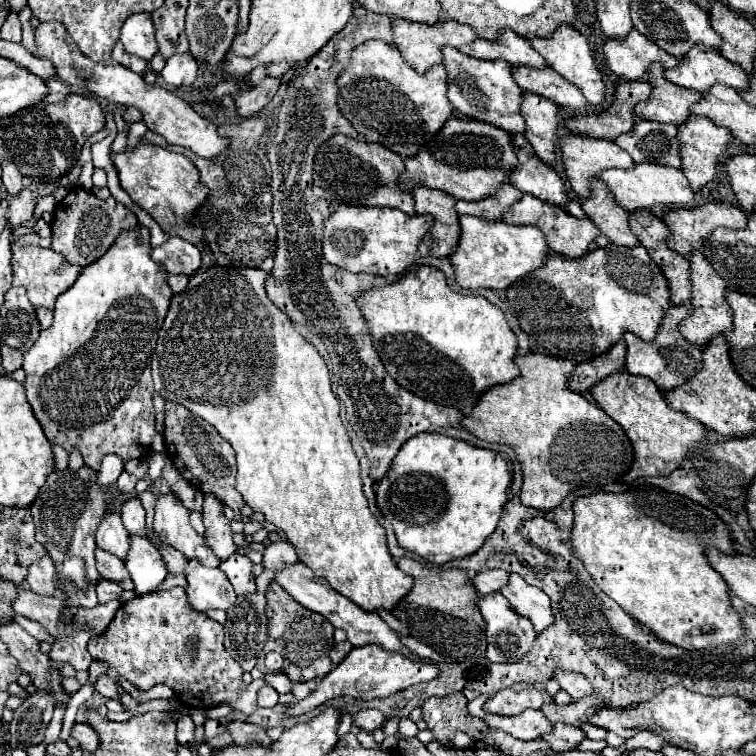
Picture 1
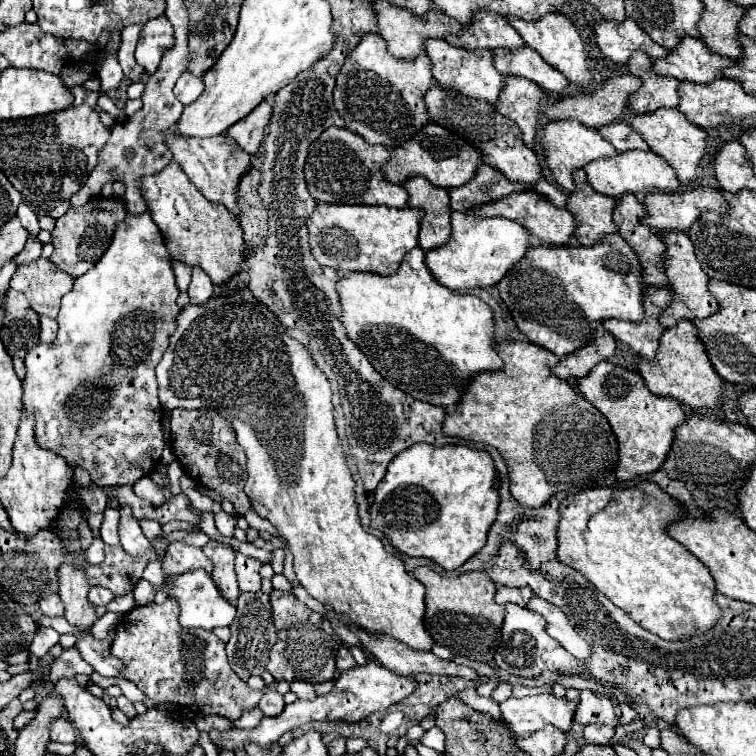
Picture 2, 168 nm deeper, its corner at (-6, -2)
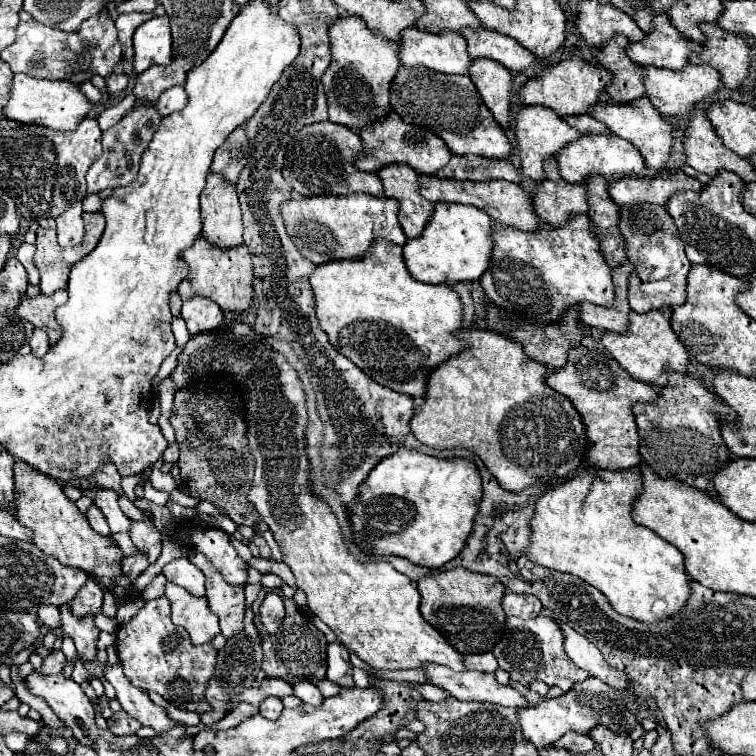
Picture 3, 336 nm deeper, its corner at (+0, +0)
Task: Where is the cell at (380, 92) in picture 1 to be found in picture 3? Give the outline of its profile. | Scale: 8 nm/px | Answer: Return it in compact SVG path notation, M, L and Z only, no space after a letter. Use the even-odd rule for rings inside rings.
M360 17L336 19L328 33L332 65L322 75L322 85L328 99L330 121L350 129L362 129L388 117L392 111L390 85L396 77L396 71L402 67L398 43L388 41L382 35L374 35Z

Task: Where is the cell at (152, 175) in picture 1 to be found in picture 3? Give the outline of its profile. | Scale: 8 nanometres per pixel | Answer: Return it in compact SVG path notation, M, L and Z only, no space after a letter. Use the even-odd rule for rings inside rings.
M198 235L192 247L182 253L182 261L188 265L190 273L178 287L182 299L192 295L204 295L218 303L222 309L244 311L252 303L252 259L246 245L240 247L216 247Z

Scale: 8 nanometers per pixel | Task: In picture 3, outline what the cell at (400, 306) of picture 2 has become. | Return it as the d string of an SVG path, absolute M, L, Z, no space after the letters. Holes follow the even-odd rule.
M380 239L372 245L372 255L366 259L330 261L318 265L310 275L310 283L316 295L316 317L320 319L320 327L328 333L330 343L370 379L396 393L424 399L428 375L432 375L440 363L460 355L468 347L454 335L462 327L464 319L460 295L448 285L424 285L416 281L406 269L402 247L394 243Z

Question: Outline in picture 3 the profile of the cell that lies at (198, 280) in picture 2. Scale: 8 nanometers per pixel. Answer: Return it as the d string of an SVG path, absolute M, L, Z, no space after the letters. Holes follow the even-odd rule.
M192 297L182 301L182 317L188 325L190 335L200 331L212 331L224 325L222 309L206 297Z

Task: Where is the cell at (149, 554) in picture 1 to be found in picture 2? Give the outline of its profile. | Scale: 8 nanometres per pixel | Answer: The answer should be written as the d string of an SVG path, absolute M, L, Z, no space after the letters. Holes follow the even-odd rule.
M120 507L120 523L118 523L118 535L120 543L130 555L148 555L150 553L150 541L144 537L138 521L132 517L132 511L128 507Z

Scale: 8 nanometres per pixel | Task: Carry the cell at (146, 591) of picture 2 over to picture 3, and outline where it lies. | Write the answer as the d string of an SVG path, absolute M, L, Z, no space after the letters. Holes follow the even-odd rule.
M170 581L166 583L164 597L172 605L172 623L184 627L194 645L208 643L220 633L218 617L210 611L206 597L196 597Z

